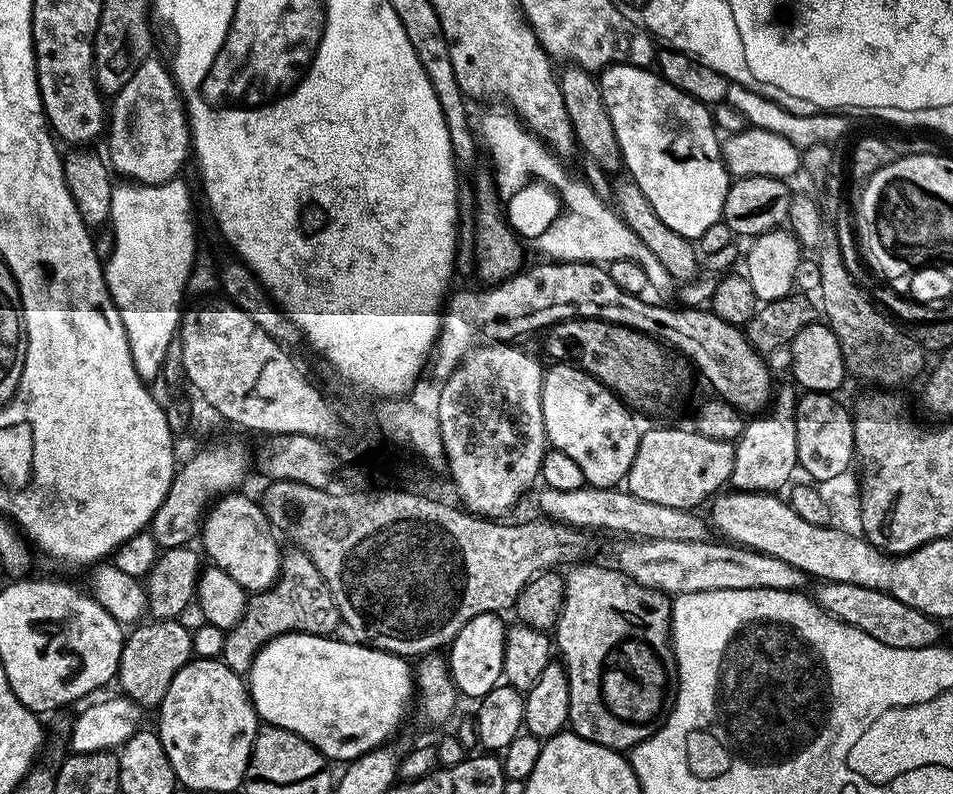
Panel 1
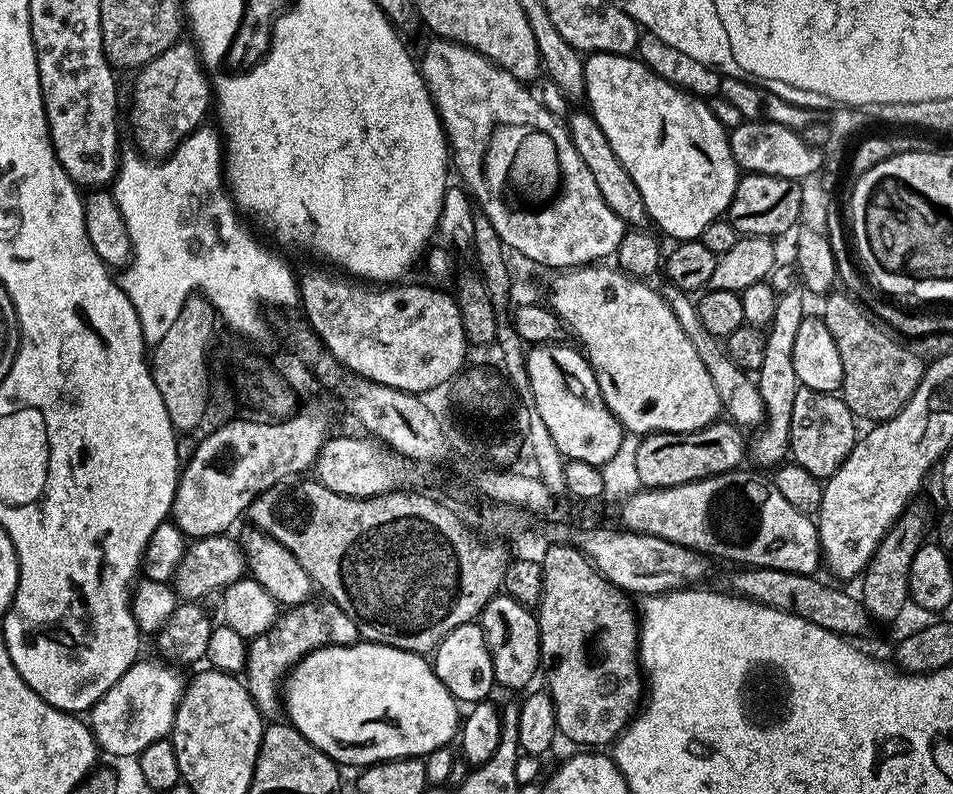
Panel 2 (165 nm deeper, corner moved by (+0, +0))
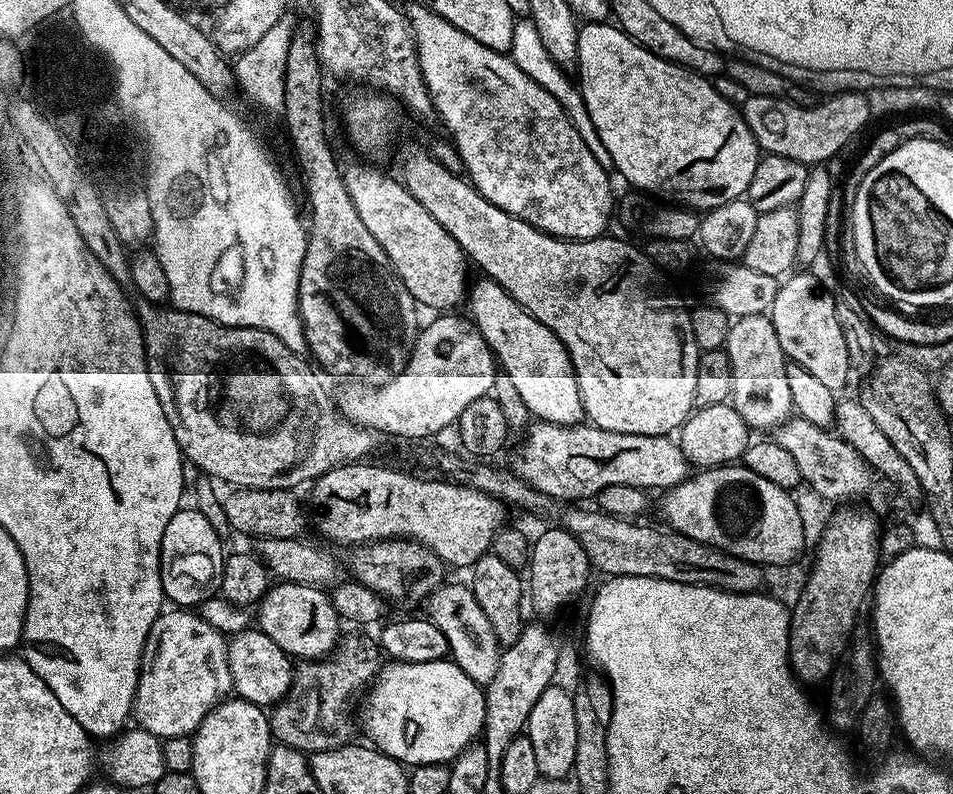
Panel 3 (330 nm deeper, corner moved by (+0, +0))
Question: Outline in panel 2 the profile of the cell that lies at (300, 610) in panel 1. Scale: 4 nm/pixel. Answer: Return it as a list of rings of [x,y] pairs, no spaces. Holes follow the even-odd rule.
[[[313,598],[307,604],[289,607],[287,612],[269,632],[251,637],[248,647],[246,669],[248,693],[252,695],[252,701],[255,702],[260,715],[268,722],[275,721],[279,717],[276,716],[279,712],[281,715],[282,681],[291,673],[295,665],[319,648],[350,646],[361,639],[356,623],[327,598]]]

